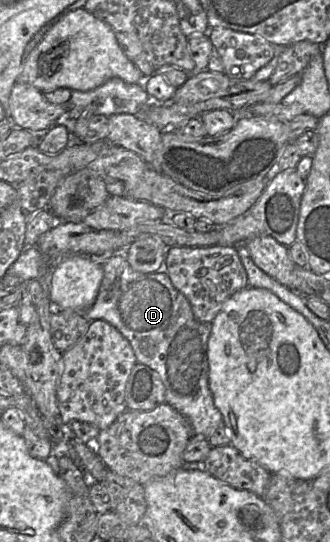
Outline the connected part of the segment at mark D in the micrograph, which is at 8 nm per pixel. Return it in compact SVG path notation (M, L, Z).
M124 252L99 259L103 267L103 278L93 305L83 315L89 321L104 320L114 326L130 343L138 363L156 371L165 387L165 403L168 403L191 423L194 435L209 438L223 425L223 417L216 408L208 382L207 346L211 323L195 319L188 299L171 283L164 271L142 273L129 265Z

